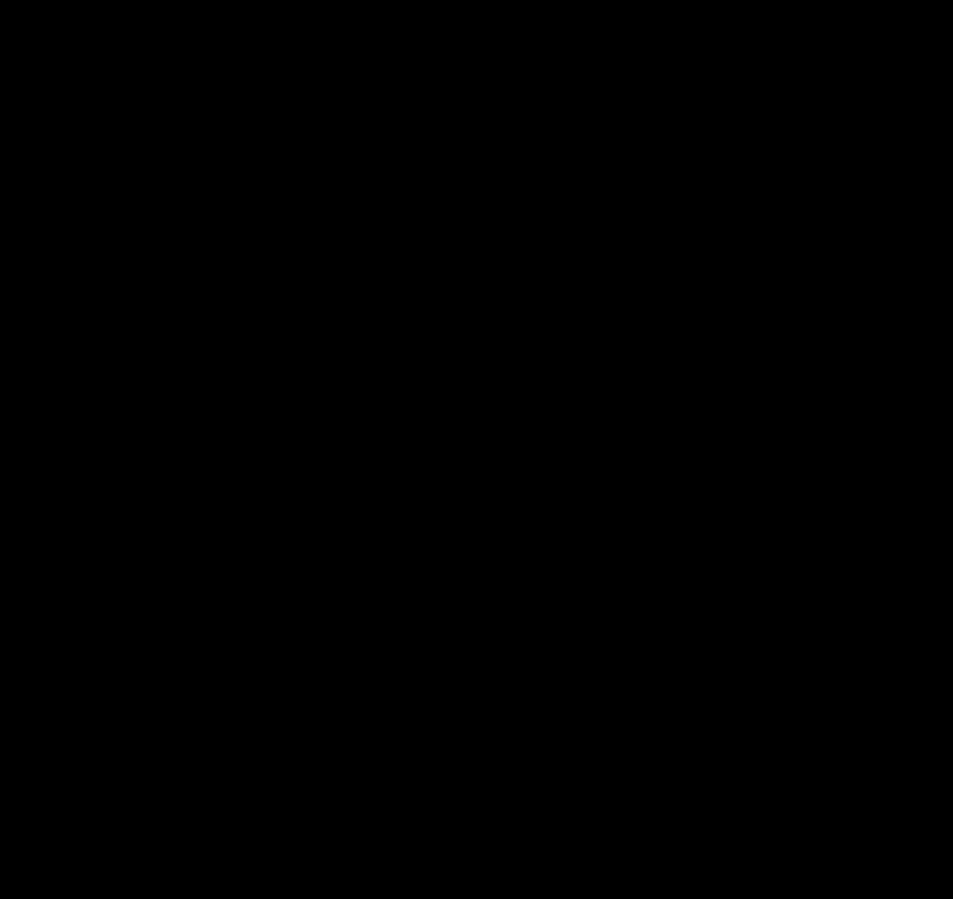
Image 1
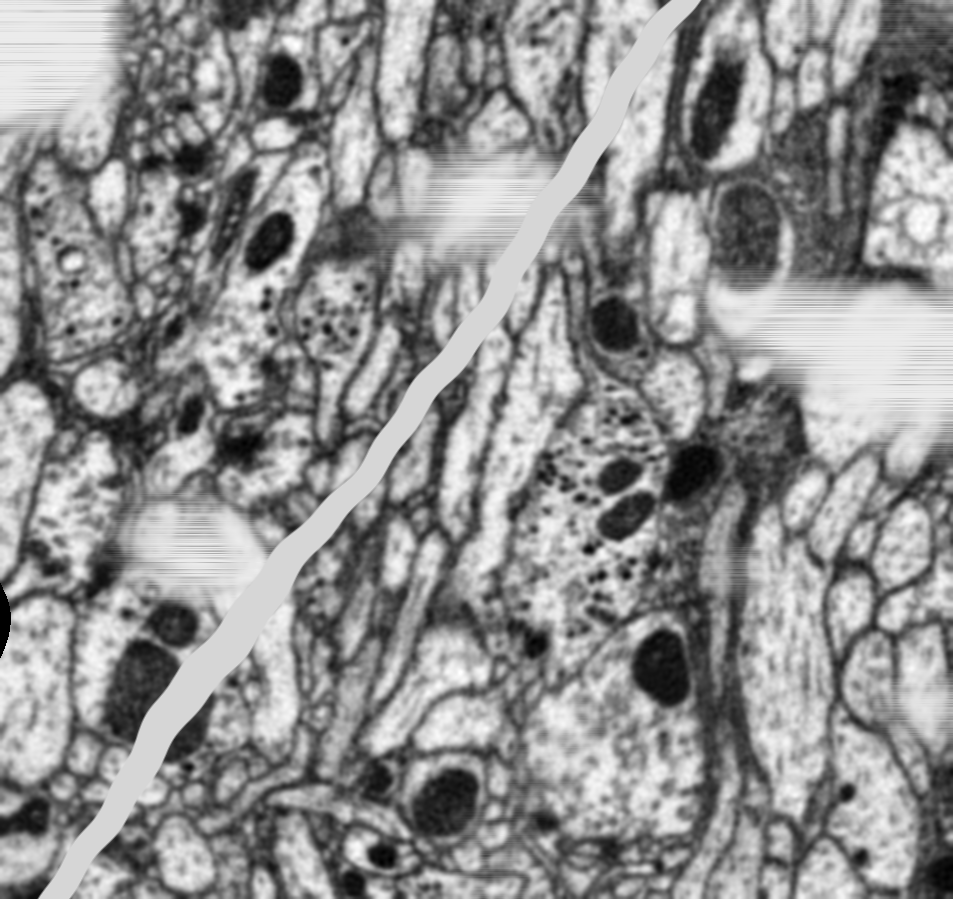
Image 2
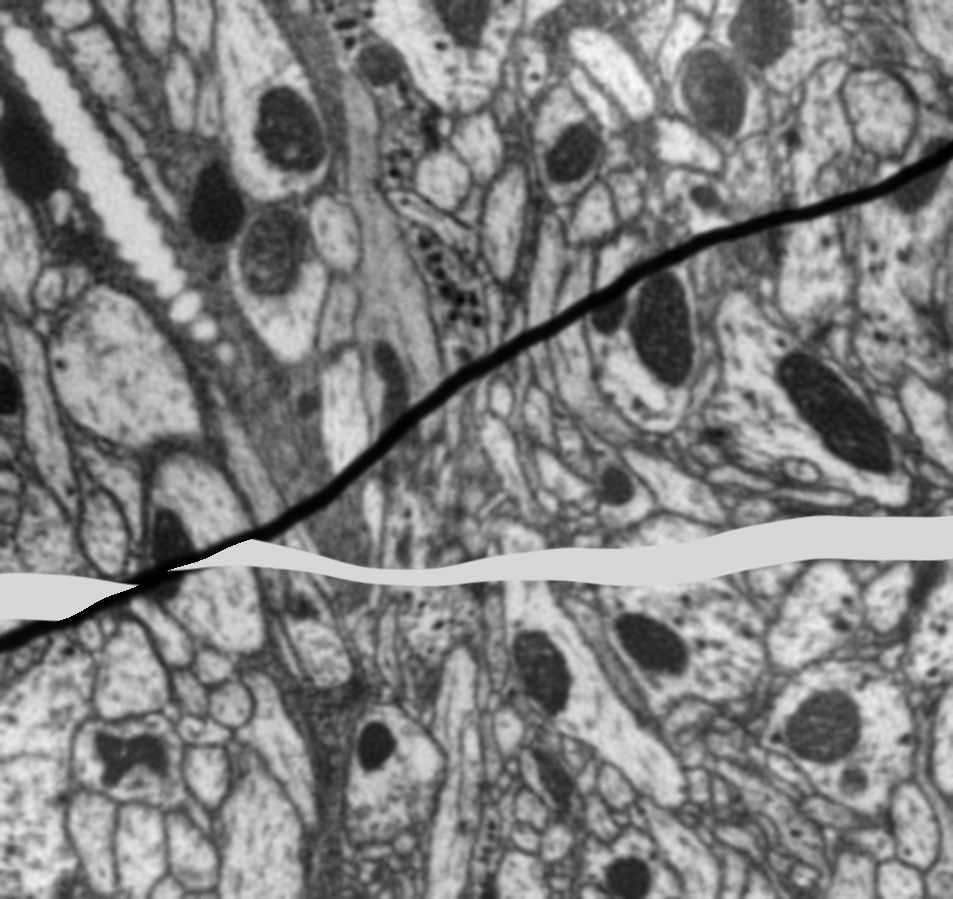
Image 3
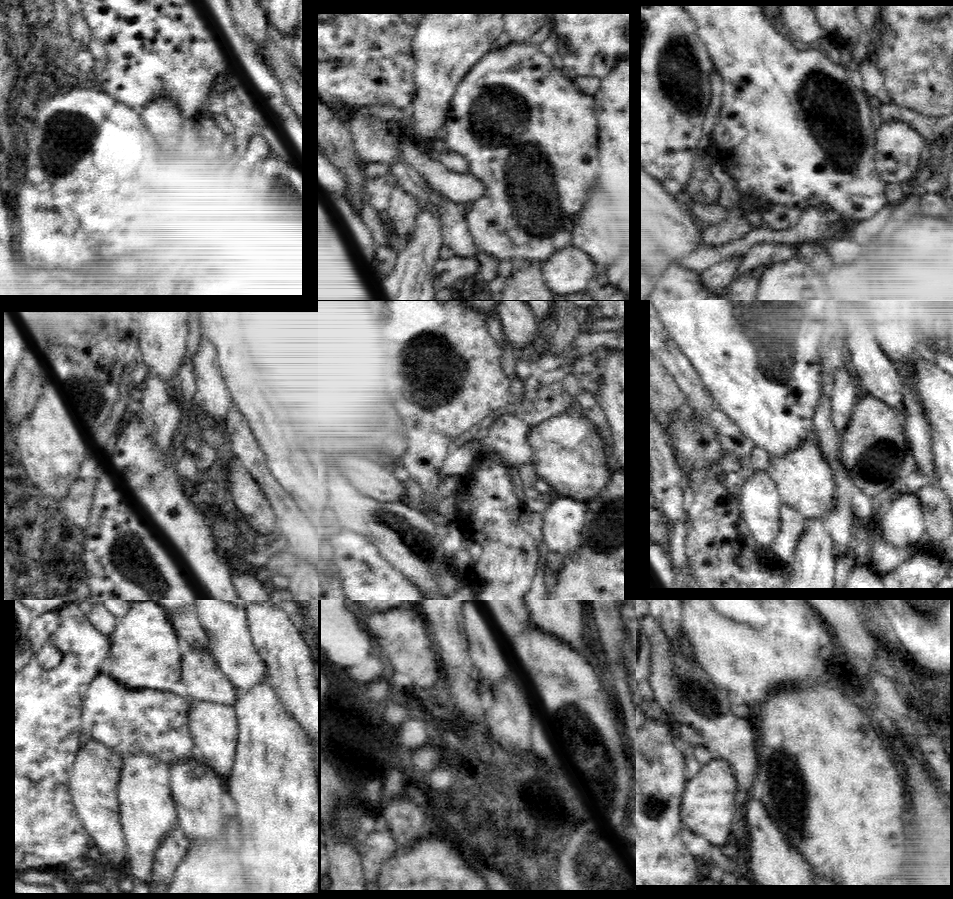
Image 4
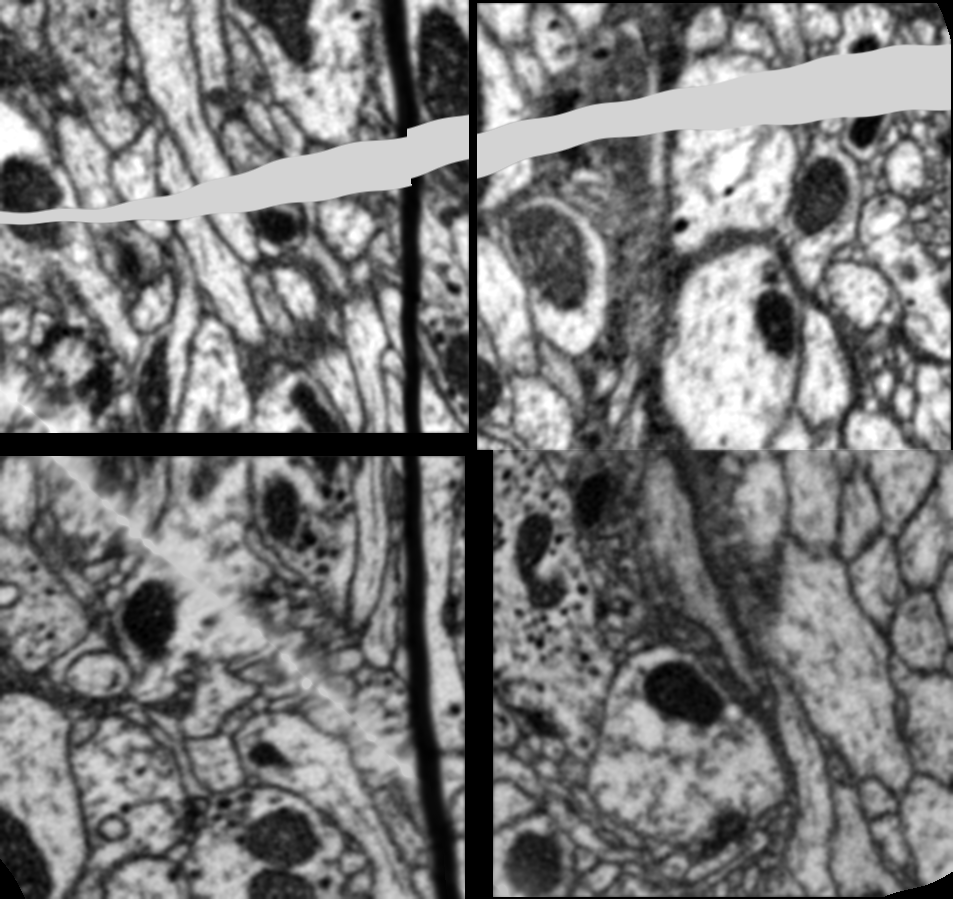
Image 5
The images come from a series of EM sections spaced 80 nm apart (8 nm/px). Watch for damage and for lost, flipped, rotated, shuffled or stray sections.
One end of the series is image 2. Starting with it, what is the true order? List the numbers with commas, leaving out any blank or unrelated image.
2, 5, 4, 3

